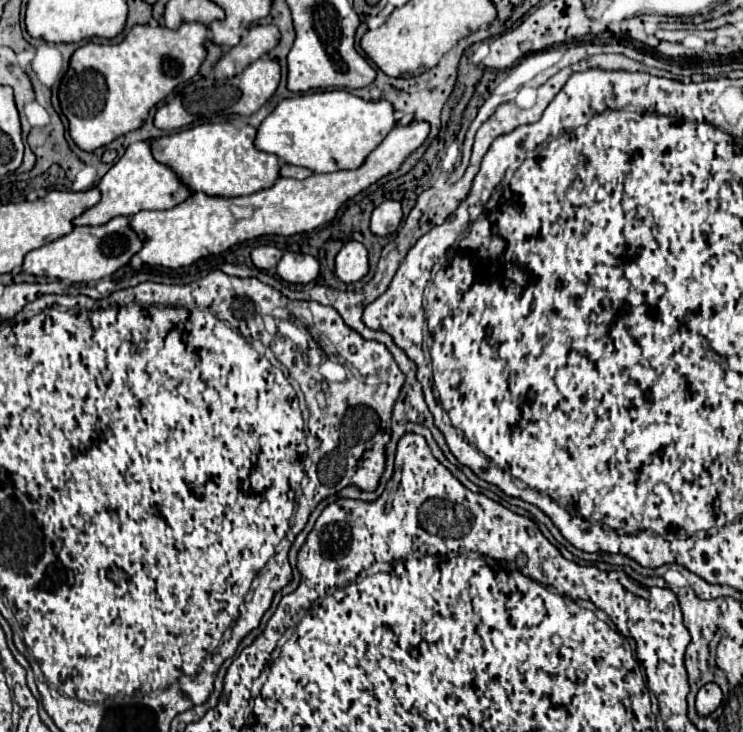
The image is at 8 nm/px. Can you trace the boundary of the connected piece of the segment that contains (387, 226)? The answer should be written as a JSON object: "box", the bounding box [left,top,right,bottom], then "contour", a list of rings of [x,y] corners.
{"box":[371,200,401,236],"contour":[[[385,200],[371,214],[371,232],[377,236],[389,236],[401,222],[401,204],[397,200]]]}

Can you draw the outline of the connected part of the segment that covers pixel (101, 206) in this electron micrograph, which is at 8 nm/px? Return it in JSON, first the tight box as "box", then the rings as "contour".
{"box":[73,142,191,226],"contour":[[[147,142],[129,144],[125,154],[111,166],[111,170],[99,180],[97,188],[101,190],[101,202],[93,208],[85,210],[81,216],[73,220],[75,226],[101,226],[115,216],[133,216],[141,210],[167,210],[177,206],[179,202],[191,196],[189,188],[179,182],[173,170],[159,164],[151,156],[151,148]]]}

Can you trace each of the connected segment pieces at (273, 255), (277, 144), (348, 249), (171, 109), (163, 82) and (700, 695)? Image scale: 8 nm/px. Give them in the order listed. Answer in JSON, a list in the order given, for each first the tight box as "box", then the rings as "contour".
[{"box":[251,246,283,270],"contour":[[[257,246],[253,252],[251,252],[251,258],[253,258],[253,264],[261,270],[271,270],[277,266],[277,262],[281,260],[283,252],[275,246]]]},{"box":[255,90,393,172],"contour":[[[316,90],[281,100],[257,128],[255,148],[275,154],[285,164],[305,166],[313,172],[349,170],[359,168],[393,126],[393,104],[387,100],[369,102],[347,90]]]},{"box":[335,242,369,282],"contour":[[[347,242],[335,260],[335,272],[343,282],[357,282],[361,280],[369,270],[367,262],[367,250],[361,242]]]},{"box":[153,96,191,130],"contour":[[[175,96],[171,102],[157,108],[153,122],[159,130],[179,130],[191,124],[191,114],[183,108],[181,98]]]},{"box":[59,22,207,152],"contour":[[[183,22],[177,30],[135,24],[119,44],[87,42],[77,48],[59,84],[59,102],[69,120],[73,142],[81,150],[93,152],[137,130],[157,102],[171,94],[177,84],[199,72],[207,54],[203,46],[205,36],[207,26],[199,22]]]},{"box":[697,682,723,716],"contour":[[[715,682],[705,684],[697,692],[697,710],[699,710],[699,714],[701,716],[711,714],[721,704],[721,698],[723,698],[723,692],[721,692],[721,688]]]}]

